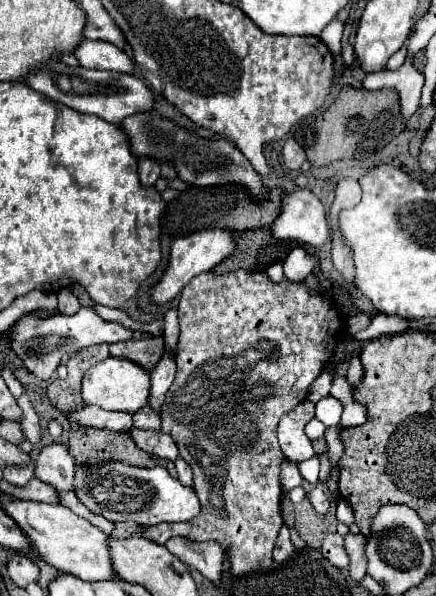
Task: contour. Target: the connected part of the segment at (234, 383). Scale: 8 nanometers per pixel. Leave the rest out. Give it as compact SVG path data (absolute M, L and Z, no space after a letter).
M237 269L237 271L229 271L229 273L213 273L213 271L205 271L201 273L201 277L195 277L189 285L185 285L183 293L181 293L181 303L179 303L179 325L181 325L181 333L179 333L179 343L177 343L177 375L173 385L169 387L169 393L165 397L165 403L161 407L161 419L163 419L163 433L169 433L179 449L179 457L183 457L191 467L193 467L193 489L201 501L201 515L197 515L193 521L189 523L159 523L159 525L139 525L133 521L127 523L113 523L113 533L111 537L117 539L127 539L127 537L143 537L155 543L165 543L167 539L179 535L191 541L213 541L217 545L223 547L225 557L231 563L229 575L231 577L241 577L245 573L251 571L269 571L273 567L273 557L271 551L275 547L275 539L279 535L279 529L283 527L283 517L281 517L281 463L285 461L283 451L279 451L279 441L277 441L277 425L279 419L283 415L287 415L289 411L293 411L299 403L305 401L307 391L311 387L311 383L319 377L319 373L325 369L327 361L333 357L333 349L337 347L339 335L341 335L341 327L344 327L343 320L335 306L331 301L331 295L327 291L325 293L311 293L305 285L305 281L291 281L291 279L283 279L281 283L273 283L269 279L269 275L265 271L245 271L245 269Z

